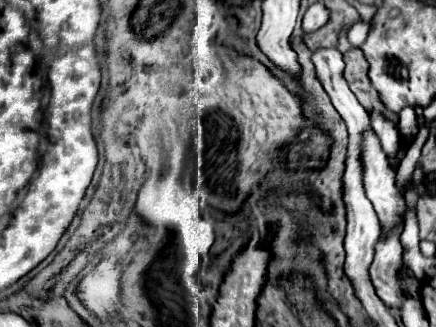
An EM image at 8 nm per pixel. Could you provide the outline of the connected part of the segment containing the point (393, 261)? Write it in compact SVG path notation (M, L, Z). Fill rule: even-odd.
M396 228L392 230L392 234L384 234L384 238L378 240L374 258L372 260L372 266L369 268L369 275L374 288L376 288L376 294L382 298L382 302L388 306L388 308L398 308L398 300L400 298L406 298L408 296L414 296L416 300L420 300L418 296L418 280L406 280L406 282L400 282L398 280L398 268L402 264L402 246L400 246L400 234L402 234L402 228Z

